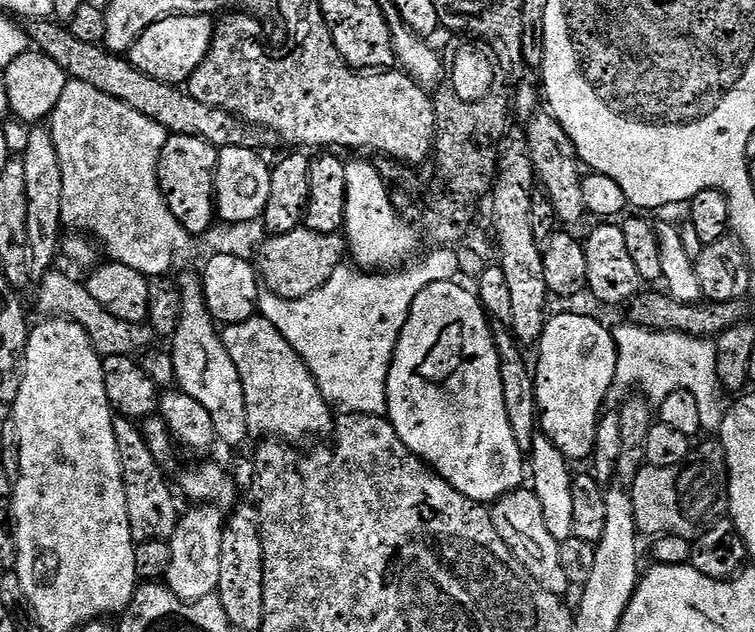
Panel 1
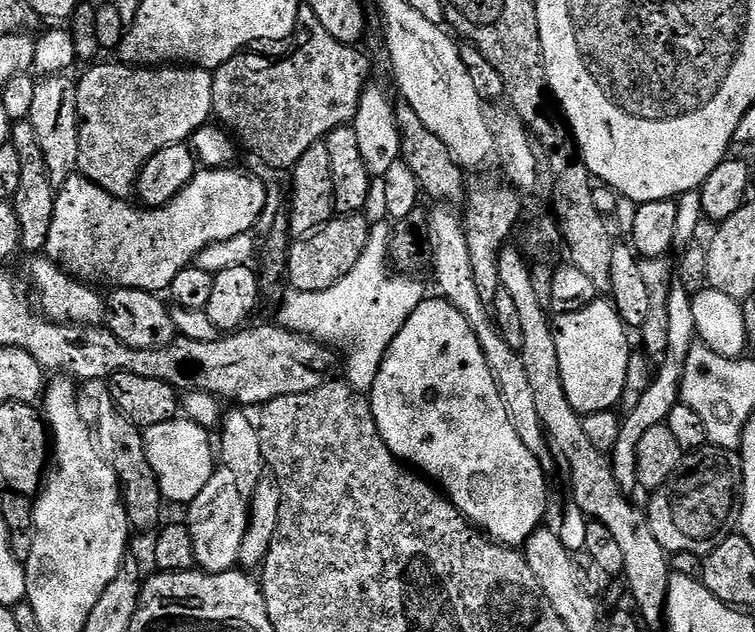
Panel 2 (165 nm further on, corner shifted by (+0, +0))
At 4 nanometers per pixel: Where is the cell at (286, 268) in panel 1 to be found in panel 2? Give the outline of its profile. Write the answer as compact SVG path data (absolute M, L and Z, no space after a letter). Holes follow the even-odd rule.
M340 214L312 235L293 239L288 252L287 283L292 283L289 285L297 292L321 292L346 278L346 274L354 270L358 258L362 258L362 250L366 250L370 224L364 218L360 214Z

